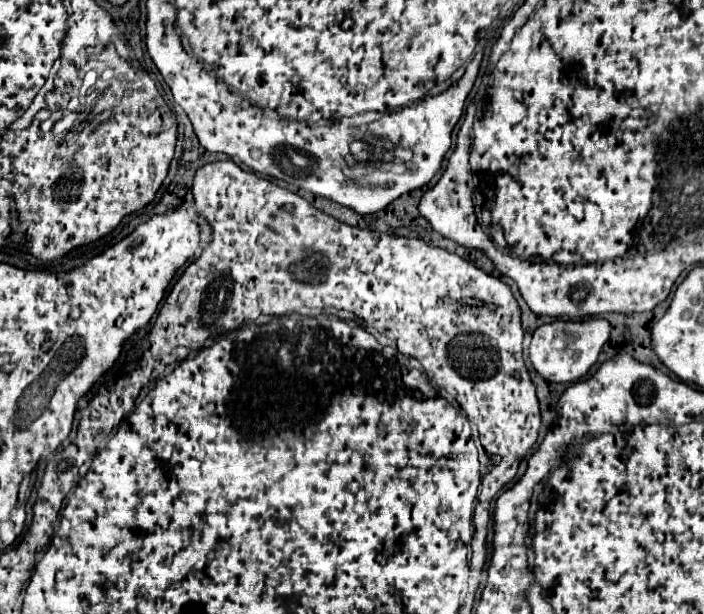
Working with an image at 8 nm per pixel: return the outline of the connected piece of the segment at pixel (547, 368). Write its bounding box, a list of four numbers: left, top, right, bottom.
[529,318,611,382]

